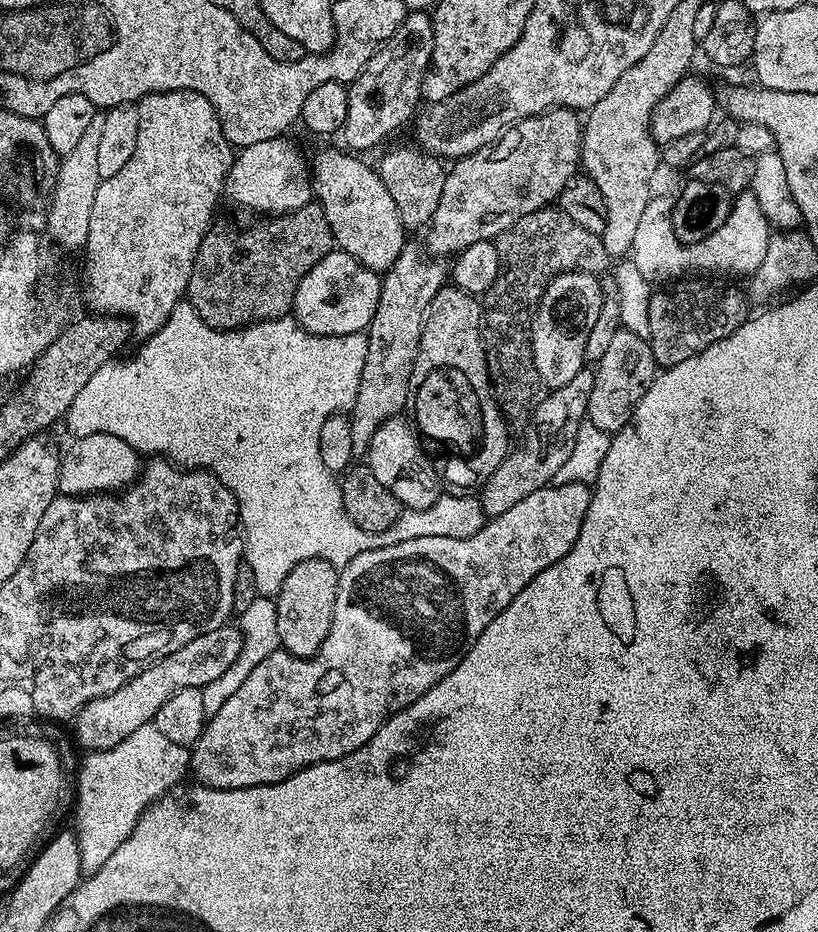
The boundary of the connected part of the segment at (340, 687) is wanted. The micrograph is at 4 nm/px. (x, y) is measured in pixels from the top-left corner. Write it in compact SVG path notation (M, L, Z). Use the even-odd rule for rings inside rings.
M566 482L547 484L542 490L534 490L522 502L510 506L504 514L491 517L470 538L410 538L410 542L398 542L394 546L382 546L374 550L366 550L358 554L356 558L350 558L350 562L339 569L338 590L334 598L334 618L330 622L330 632L322 642L322 646L313 656L292 656L289 652L279 650L262 659L254 670L250 671L242 686L222 702L222 710L218 714L209 716L202 734L190 748L190 772L197 776L199 783L205 788L249 788L250 786L262 786L282 782L290 778L298 770L309 768L322 762L330 762L358 750L379 730L385 722L394 714L398 714L406 706L418 702L426 690L430 690L439 680L446 678L450 670L458 666L458 662L468 653L470 646L514 602L514 598L528 583L542 570L554 566L574 546L578 534L582 530L582 522L586 518L586 510L590 510L592 501L592 488L578 482Z

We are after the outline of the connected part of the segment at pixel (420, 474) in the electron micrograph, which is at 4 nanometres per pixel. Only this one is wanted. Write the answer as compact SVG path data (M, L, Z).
M403 415L390 418L374 430L374 438L370 438L370 446L366 453L368 469L398 498L404 508L422 510L426 506L434 506L434 502L442 495L442 481L436 471L431 456L420 446L417 429Z

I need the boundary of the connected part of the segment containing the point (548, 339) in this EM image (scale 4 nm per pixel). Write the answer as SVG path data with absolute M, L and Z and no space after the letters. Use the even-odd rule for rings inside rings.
M559 272L546 286L540 304L536 307L536 317L532 319L532 357L540 379L549 389L566 386L566 382L570 382L570 378L574 378L574 374L586 366L586 338L590 338L590 330L598 319L598 310L602 310L606 295L605 289L600 289L596 280L599 279L590 272Z

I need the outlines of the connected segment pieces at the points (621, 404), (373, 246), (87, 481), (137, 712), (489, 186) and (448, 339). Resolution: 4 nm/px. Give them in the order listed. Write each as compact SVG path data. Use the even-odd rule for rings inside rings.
M622 330L614 334L614 342L606 349L606 354L594 364L594 390L590 390L587 419L603 432L621 432L630 422L642 394L655 382L658 365L652 347L643 335Z
M324 148L313 160L310 179L314 196L326 214L335 247L353 256L371 272L383 274L398 262L398 254L402 254L406 243L406 229L379 171L359 155L343 151Z
M99 432L98 434L90 434L89 436L78 436L75 437L71 441L73 444L69 446L68 449L63 449L61 458L60 458L60 473L58 474L58 478L56 479L57 489L63 495L66 496L91 496L93 494L116 494L121 490L128 487L129 484L135 481L136 477L140 475L142 471L142 456L141 453L137 452L135 448L130 446L130 442L122 442L122 438L114 438L114 434L102 434Z
M236 626L210 630L210 634L198 634L198 638L186 642L182 650L174 650L174 654L161 656L141 668L137 676L126 682L126 686L82 705L74 717L77 742L84 750L98 752L118 746L118 742L122 742L122 738L130 738L138 726L153 723L166 698L178 694L178 690L202 689L220 678L234 664L242 648L243 638Z
M552 108L519 120L492 144L460 157L447 169L442 199L426 229L427 251L437 258L455 257L474 242L495 241L518 218L559 201L581 167L581 135L582 120L573 109Z
M455 286L441 288L439 294L432 299L428 315L424 317L418 358L410 374L407 411L412 413L414 422L420 418L420 392L424 392L428 376L436 376L436 372L456 372L456 376L464 376L464 380L468 380L468 388L472 388L472 396L476 396L476 430L484 430L484 460L480 460L480 470L489 476L494 474L494 470L498 470L498 466L508 455L510 443L508 444L509 425L506 423L505 413L494 397L484 358L484 347L480 342L481 311L482 304L477 297Z

